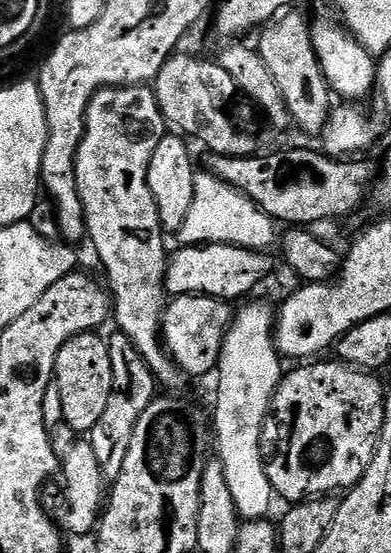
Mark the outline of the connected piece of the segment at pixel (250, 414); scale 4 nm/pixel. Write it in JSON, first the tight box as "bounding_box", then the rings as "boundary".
{"bounding_box":[213,304,284,521],"boundary":[[[247,304],[234,313],[231,327],[223,340],[219,355],[217,377],[219,389],[215,392],[215,416],[213,412],[213,440],[217,445],[217,459],[225,466],[225,478],[229,478],[229,491],[244,521],[257,520],[268,515],[273,493],[267,477],[263,455],[262,430],[271,409],[271,400],[284,375],[279,365],[281,353],[275,346],[274,307],[267,304]]]}

